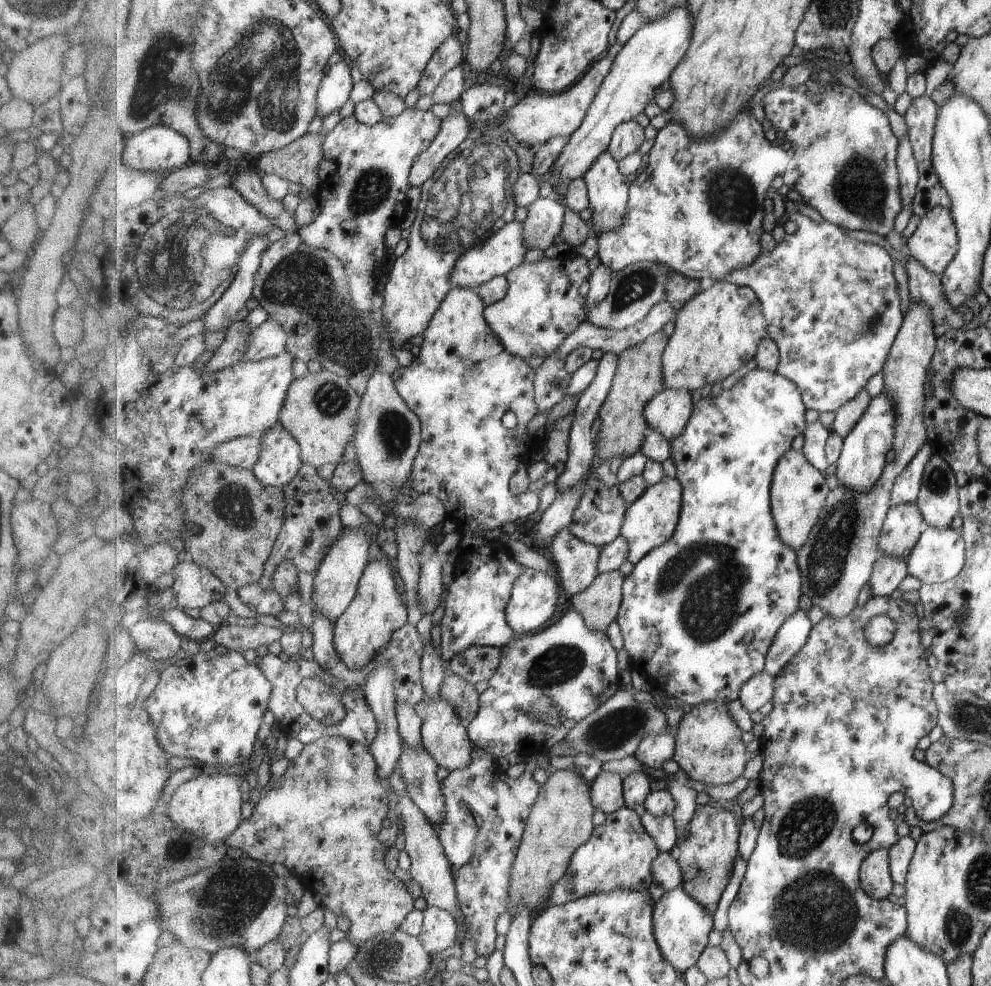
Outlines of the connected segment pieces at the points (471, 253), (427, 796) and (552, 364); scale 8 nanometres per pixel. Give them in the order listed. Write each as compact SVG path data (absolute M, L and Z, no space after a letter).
M517 221L510 222L499 232L491 235L491 238L481 244L477 244L471 250L465 252L457 261L451 280L458 287L478 288L489 282L492 278L505 275L523 263L527 254L527 245L524 243L524 224Z
M403 743L399 766L406 782L406 789L426 819L438 827L444 823L447 814L442 781L437 778L439 765L423 746L412 749Z
M552 355L536 370L536 403L541 411L551 410L568 394L572 370L566 366L566 358Z

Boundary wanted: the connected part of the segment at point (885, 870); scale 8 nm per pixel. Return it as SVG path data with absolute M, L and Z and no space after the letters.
M879 849L873 851L864 860L860 868L860 881L864 891L874 899L882 901L889 898L895 881L890 871L890 854L888 850Z

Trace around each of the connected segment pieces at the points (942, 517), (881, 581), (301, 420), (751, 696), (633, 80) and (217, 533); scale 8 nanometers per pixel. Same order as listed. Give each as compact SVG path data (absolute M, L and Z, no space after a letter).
M939 453L934 454L923 475L918 507L928 525L947 528L960 516L960 485L956 473Z
M881 555L877 559L872 579L869 581L870 591L875 597L889 597L899 584L907 578L908 561L903 557Z
M323 369L296 378L291 384L279 426L287 429L301 445L304 464L315 468L325 464L338 464L345 454L347 444L356 435L357 415L362 396L341 375Z
M767 671L755 675L740 692L740 701L749 712L757 712L772 700L776 691L776 678Z
M688 6L677 7L656 21L646 22L622 46L614 58L611 72L601 85L592 106L588 108L584 123L570 136L564 151L552 166L554 171L550 175L556 175L560 179L557 186L552 186L553 195L559 201L565 204L568 186L573 180L584 177L597 159L608 150L616 128L637 118L653 102L657 96L655 90L670 80L673 71L685 58L694 30L695 24Z
M211 459L205 461L192 470L192 474L188 478L187 492L184 491L184 504L183 508L186 511L186 530L184 534L187 534L183 538L185 544L185 550L189 554L191 560L199 563L201 566L208 568L211 572L216 573L218 577L226 584L226 588L231 591L238 592L240 588L246 587L250 584L259 583L265 574L265 565L269 560L269 557L273 554L273 549L276 546L276 540L279 538L281 531L283 530L284 522L284 510L285 510L285 496L282 489L277 487L266 487L256 476L252 470L245 470L231 466L227 463L222 463L217 460Z

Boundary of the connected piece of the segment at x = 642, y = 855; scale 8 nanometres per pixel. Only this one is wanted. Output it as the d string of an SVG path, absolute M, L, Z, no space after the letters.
M625 806L606 815L592 837L572 856L563 879L554 884L549 904L564 905L595 893L616 888L645 892L654 882L652 862L661 854L656 840L645 830L642 816Z

